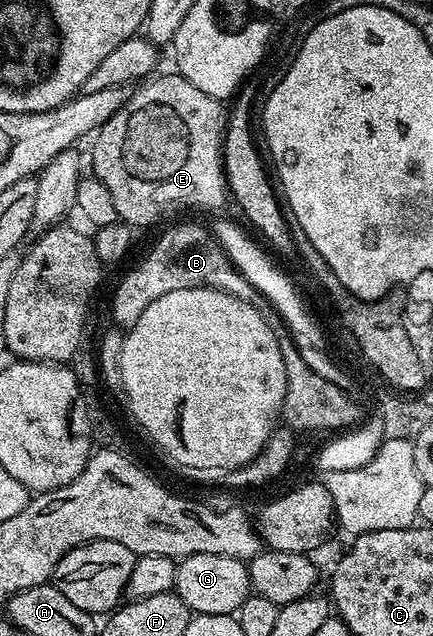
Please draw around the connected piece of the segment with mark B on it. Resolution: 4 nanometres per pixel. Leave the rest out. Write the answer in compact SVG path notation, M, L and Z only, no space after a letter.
M178 224L170 228L150 248L150 253L122 276L126 284L180 284L183 288L215 288L224 294L232 294L254 305L264 322L278 340L280 354L284 358L286 371L286 397L282 403L281 419L286 420L290 428L298 432L314 432L319 428L328 434L338 434L359 423L358 408L350 401L350 392L345 387L334 385L326 378L316 374L312 367L300 356L296 342L290 337L288 326L273 305L269 303L244 278L244 274L230 261L228 254L218 244L217 238L209 227L201 228L198 224Z

